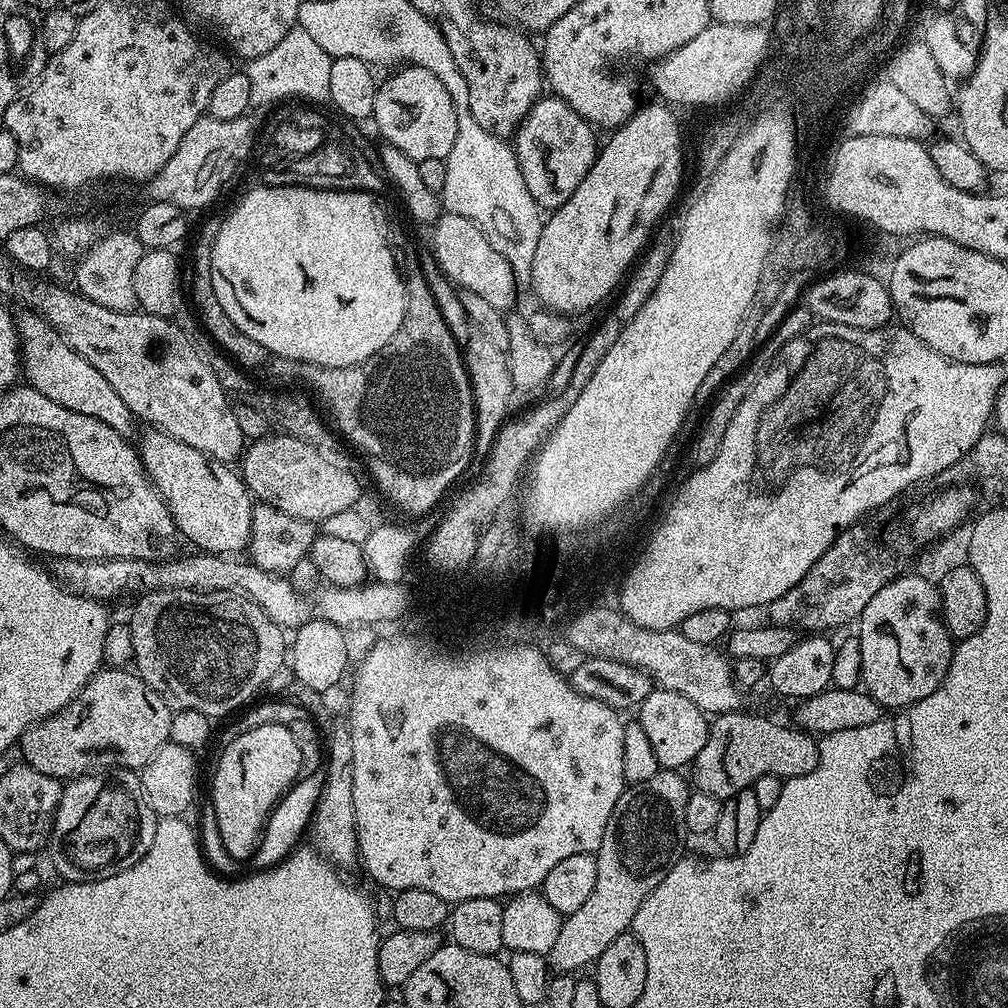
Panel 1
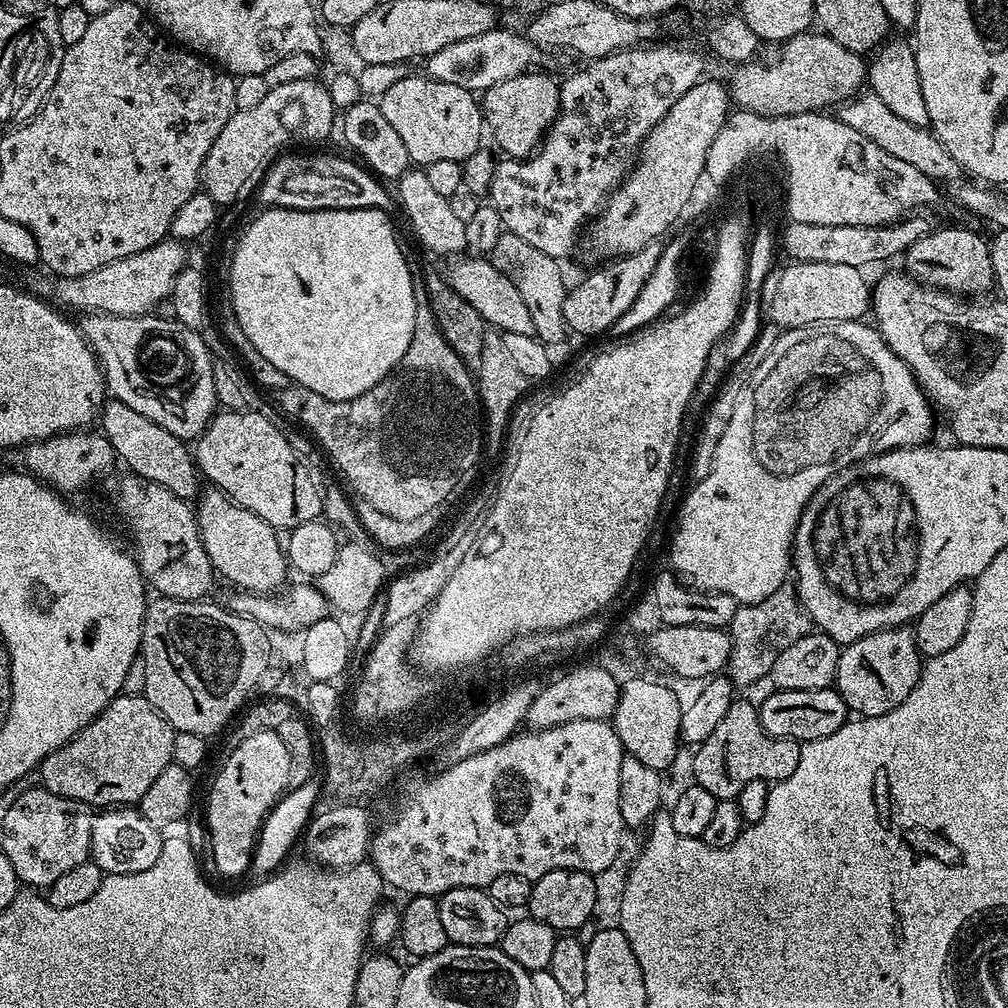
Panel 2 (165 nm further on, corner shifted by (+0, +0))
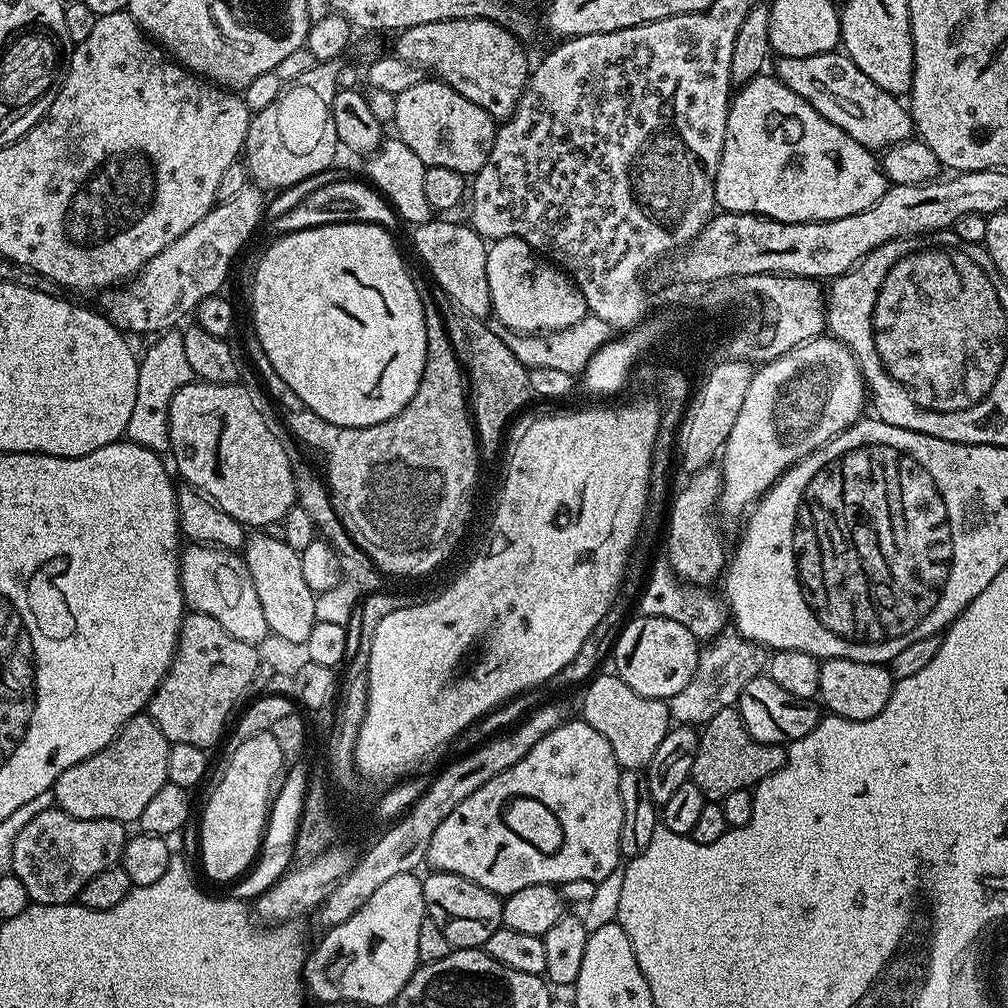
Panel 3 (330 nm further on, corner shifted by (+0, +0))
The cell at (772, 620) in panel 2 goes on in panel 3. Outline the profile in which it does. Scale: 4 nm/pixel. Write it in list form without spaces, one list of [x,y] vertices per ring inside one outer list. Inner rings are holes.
[[[725,630],[700,649],[698,666],[686,686],[667,701],[669,717],[677,725],[703,726],[718,710],[733,707],[739,701],[746,682],[761,675],[766,668],[766,652],[761,645],[741,636],[735,630]]]

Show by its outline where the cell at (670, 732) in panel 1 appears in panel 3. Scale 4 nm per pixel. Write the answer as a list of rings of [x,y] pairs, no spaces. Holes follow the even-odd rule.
[[[615,674],[593,675],[584,689],[584,701],[580,704],[581,710],[584,711],[581,712],[582,719],[594,726],[594,730],[598,730],[598,734],[602,734],[606,742],[610,742],[610,750],[614,750],[614,758],[621,769],[644,770],[670,729],[667,703],[646,698],[630,690],[630,686],[626,686],[626,682],[622,682]]]

